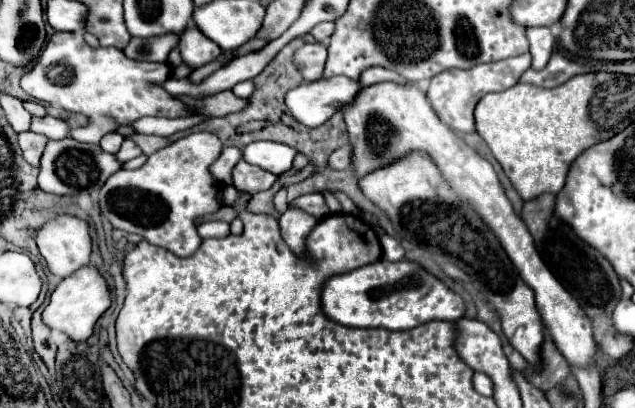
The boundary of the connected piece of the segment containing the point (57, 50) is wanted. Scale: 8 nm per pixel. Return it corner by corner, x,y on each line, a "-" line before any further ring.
72,31
72,33
54,33
48,43
44,45
44,49
40,51
36,63
32,65
32,69
28,69
22,79
20,79
20,87
34,99
44,101
52,107
60,107
72,113
84,113
90,123
88,127
79,130
70,131
70,137
82,143
99,144
100,139
108,133
108,131
116,131
120,125
128,125
144,115
152,115
152,117
186,117
184,113
184,105
180,105
180,101
176,101
170,93
164,93
164,89
160,89
160,83
164,83
170,77
170,67
166,63
148,63
148,61
134,61
128,59
120,49
92,49
86,45
84,37
80,31

